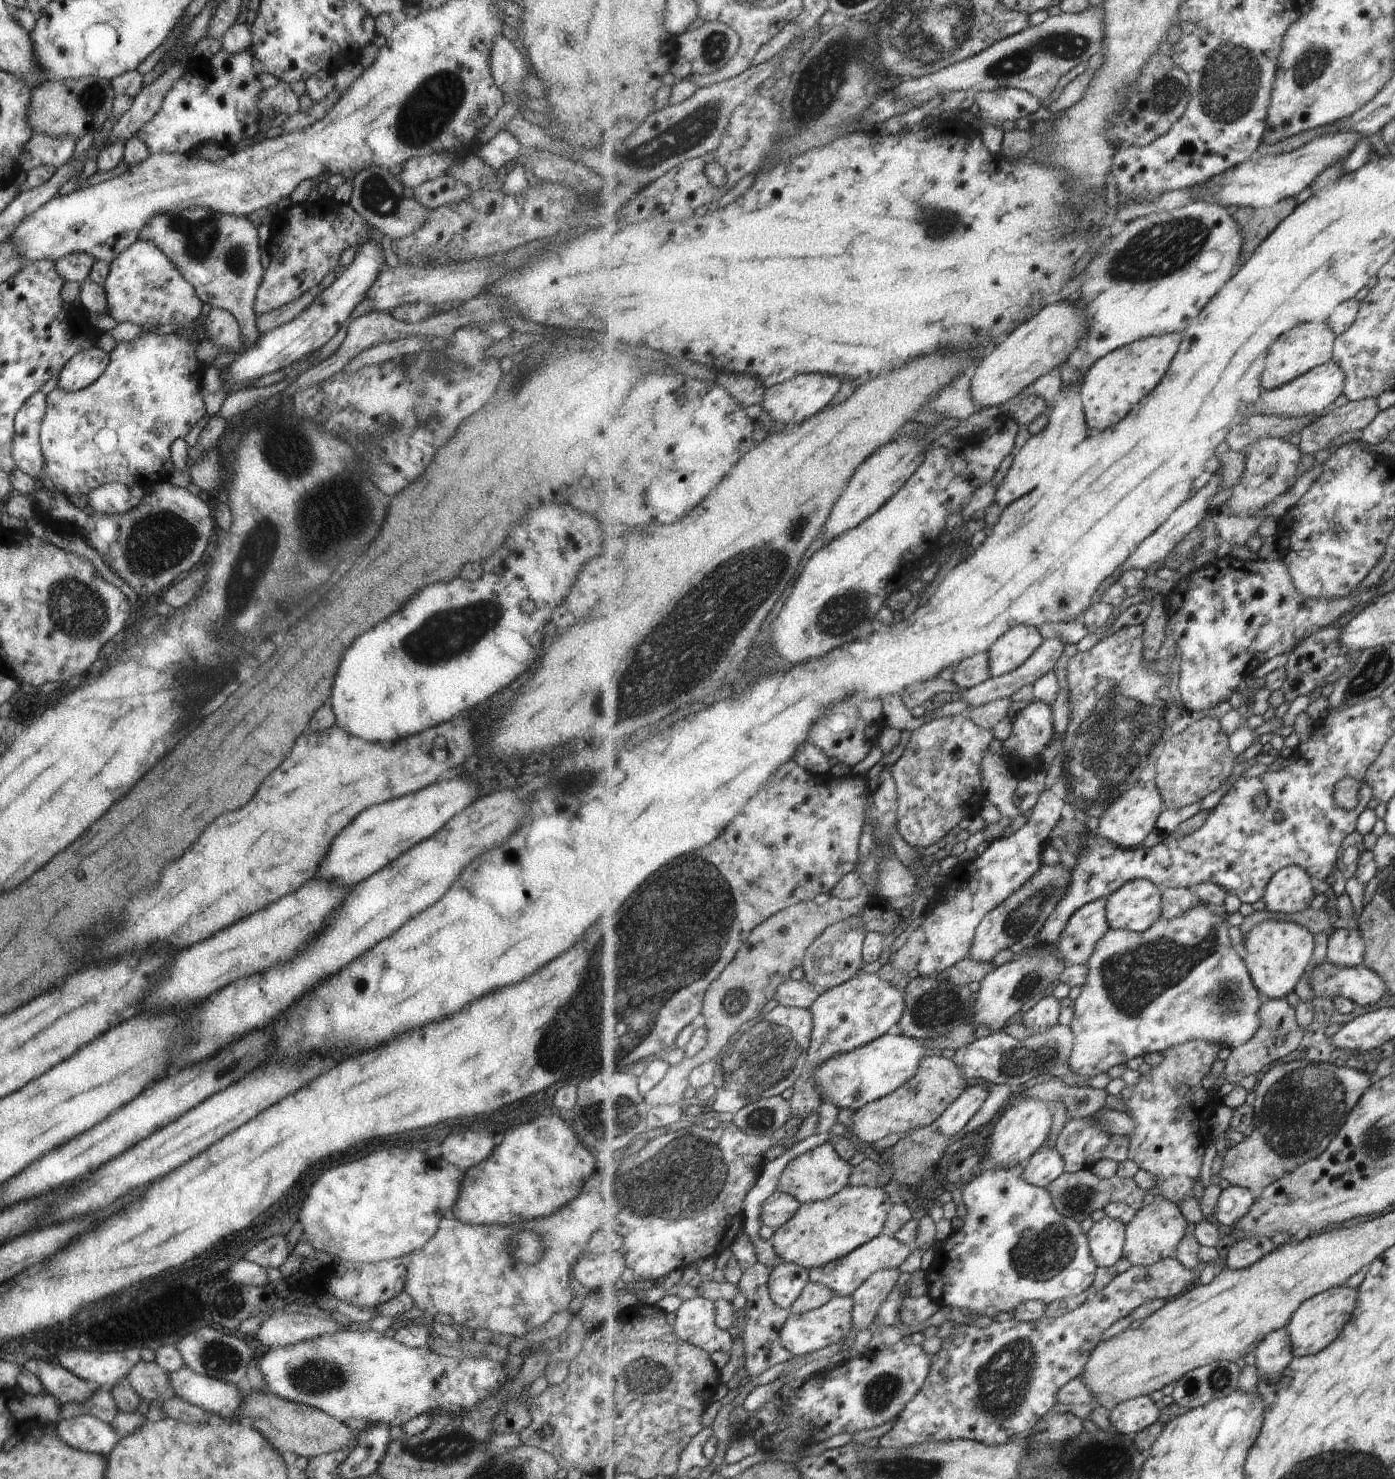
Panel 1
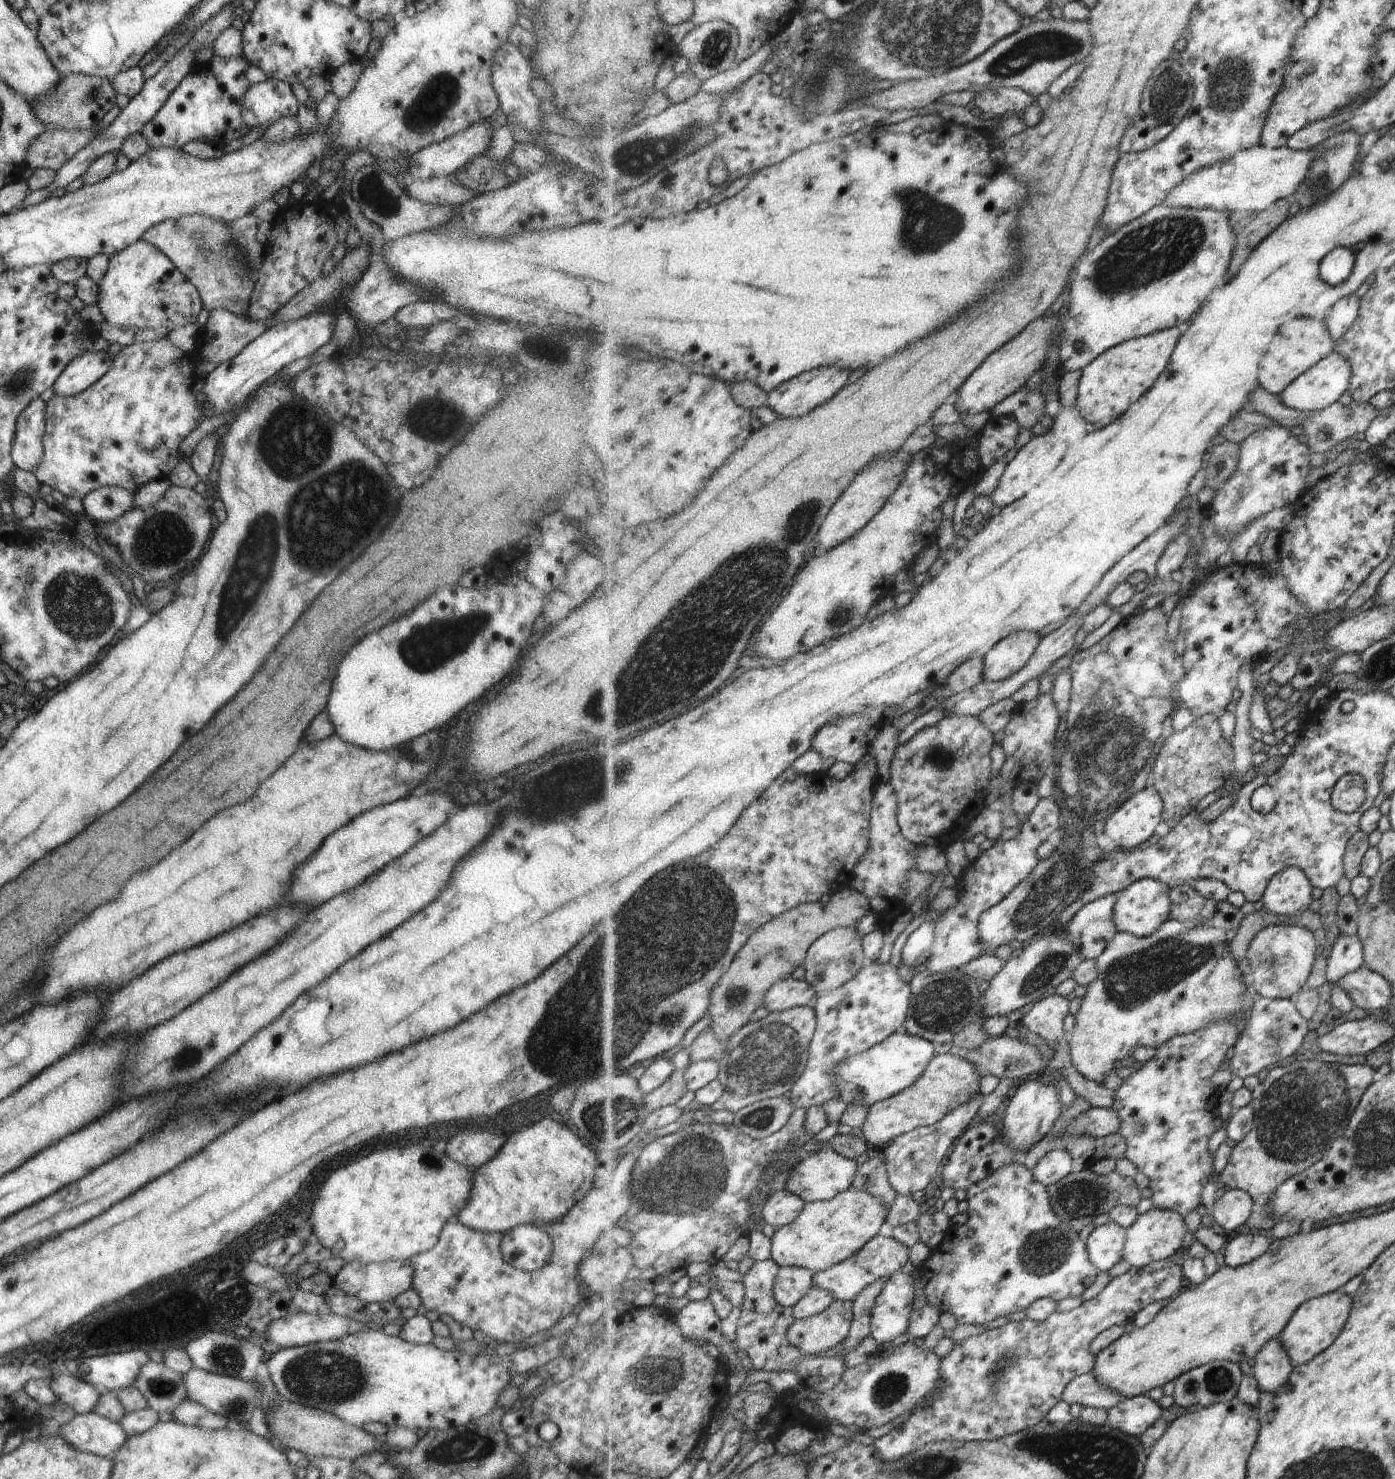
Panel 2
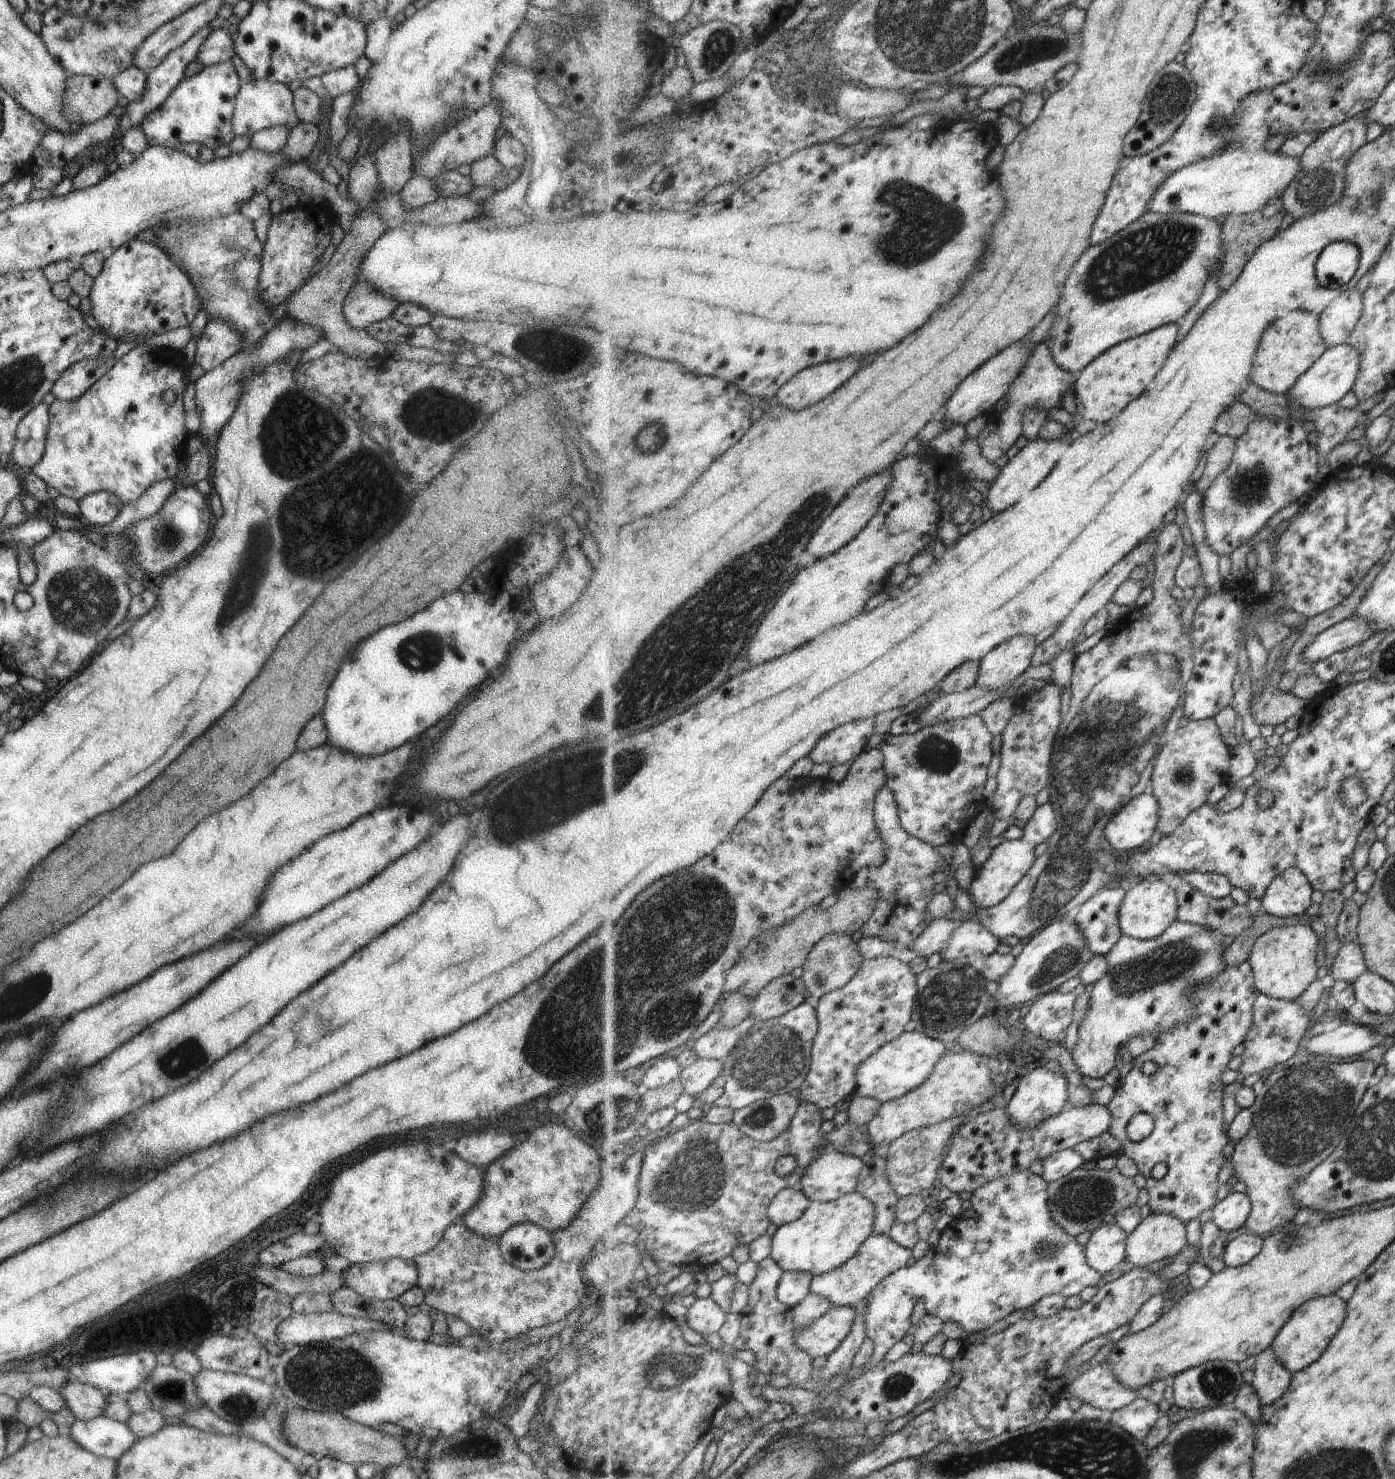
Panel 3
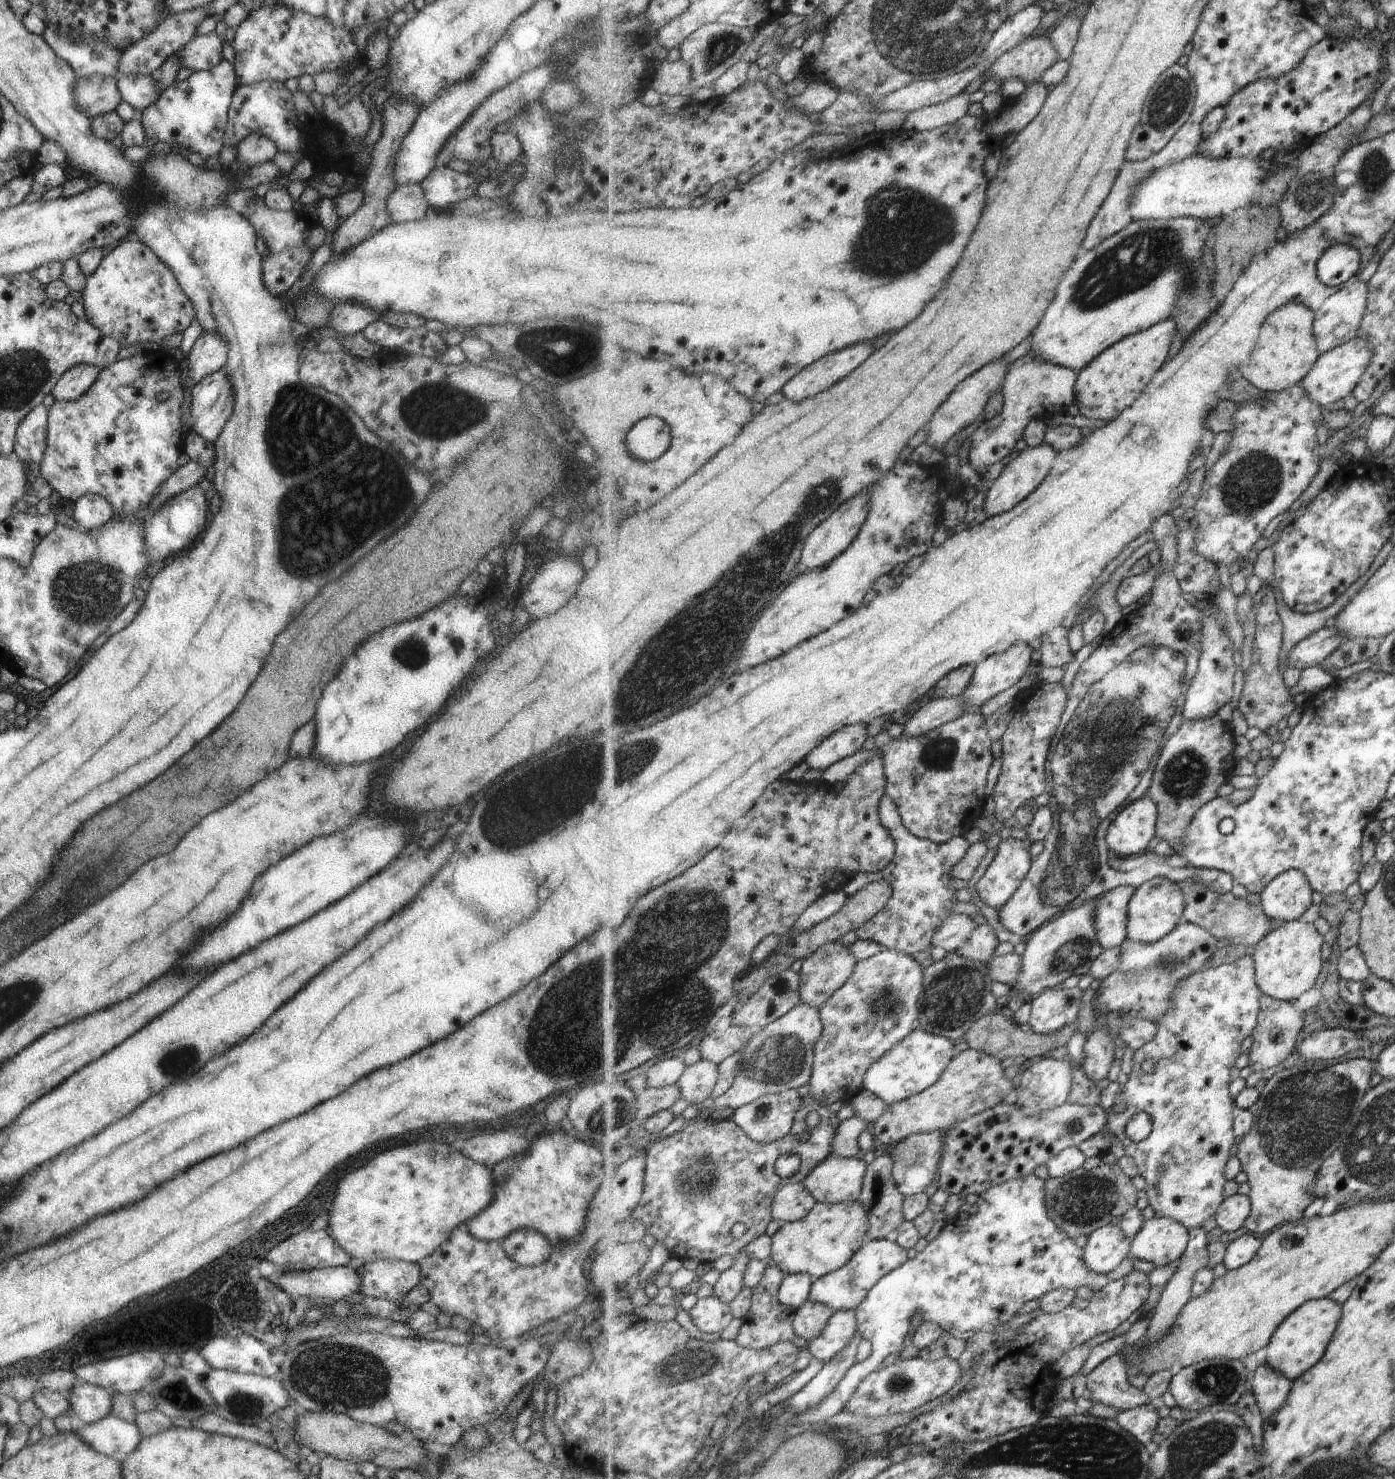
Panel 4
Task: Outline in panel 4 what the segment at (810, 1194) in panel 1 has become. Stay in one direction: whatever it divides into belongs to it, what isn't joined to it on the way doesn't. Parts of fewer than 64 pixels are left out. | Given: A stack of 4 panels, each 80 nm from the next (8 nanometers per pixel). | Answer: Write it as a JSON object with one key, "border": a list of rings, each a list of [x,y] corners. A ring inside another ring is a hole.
{"border":[[[831,1154],[811,1171],[811,1174],[804,1180],[803,1184],[818,1203],[859,1201],[867,1169],[868,1164],[858,1156],[845,1158]]]}

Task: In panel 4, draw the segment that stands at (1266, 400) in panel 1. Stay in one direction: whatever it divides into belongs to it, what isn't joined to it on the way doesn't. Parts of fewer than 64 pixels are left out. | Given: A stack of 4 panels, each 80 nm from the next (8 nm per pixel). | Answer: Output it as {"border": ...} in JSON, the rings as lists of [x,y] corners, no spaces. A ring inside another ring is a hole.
{"border":[[[1356,337],[1329,352],[1323,353],[1315,363],[1311,372],[1300,382],[1307,394],[1322,407],[1335,404],[1345,396],[1353,394],[1355,387],[1368,369],[1373,353],[1366,340]]]}

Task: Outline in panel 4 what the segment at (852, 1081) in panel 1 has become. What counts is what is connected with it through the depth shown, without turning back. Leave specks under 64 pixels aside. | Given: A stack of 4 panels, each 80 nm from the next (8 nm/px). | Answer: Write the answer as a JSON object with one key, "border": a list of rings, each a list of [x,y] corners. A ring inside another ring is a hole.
{"border":[[[914,1030],[907,1038],[898,1042],[893,1049],[870,1066],[862,1084],[863,1089],[867,1089],[889,1104],[915,1096],[933,1086],[944,1074],[947,1065],[956,1056],[953,1052],[955,1043],[944,1036]]]}

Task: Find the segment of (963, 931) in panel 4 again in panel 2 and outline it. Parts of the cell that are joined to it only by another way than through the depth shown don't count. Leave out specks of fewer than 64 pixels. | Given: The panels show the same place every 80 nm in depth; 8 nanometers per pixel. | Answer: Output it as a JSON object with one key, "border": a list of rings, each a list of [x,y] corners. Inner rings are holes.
{"border":[[[933,921],[922,923],[907,938],[901,951],[899,964],[911,967],[923,966],[928,961],[931,947],[936,941],[936,924]]]}

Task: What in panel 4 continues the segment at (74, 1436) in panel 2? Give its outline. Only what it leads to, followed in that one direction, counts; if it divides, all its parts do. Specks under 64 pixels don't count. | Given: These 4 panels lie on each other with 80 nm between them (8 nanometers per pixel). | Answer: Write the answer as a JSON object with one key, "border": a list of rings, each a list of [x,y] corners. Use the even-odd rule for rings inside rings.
{"border":[[[107,1413],[107,1416],[104,1416],[101,1420],[96,1420],[91,1424],[84,1423],[84,1425],[76,1430],[75,1433],[93,1450],[96,1450],[102,1455],[113,1457],[115,1460],[118,1460],[119,1463],[143,1438],[142,1434],[139,1432],[138,1426],[134,1422],[125,1422],[124,1420],[115,1418],[109,1413]]]}

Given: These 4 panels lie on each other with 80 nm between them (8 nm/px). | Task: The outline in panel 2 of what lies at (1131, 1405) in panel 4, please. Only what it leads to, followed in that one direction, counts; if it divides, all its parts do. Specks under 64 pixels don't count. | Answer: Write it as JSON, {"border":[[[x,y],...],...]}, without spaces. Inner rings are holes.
{"border":[[[1091,1372],[1071,1381],[1062,1394],[1062,1400],[1070,1405],[1080,1404],[1083,1407],[1109,1410],[1123,1402],[1125,1398],[1111,1388],[1102,1387]]]}

